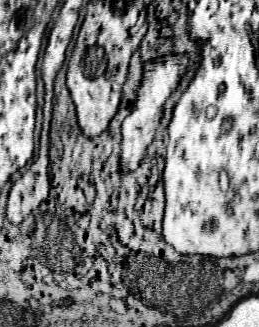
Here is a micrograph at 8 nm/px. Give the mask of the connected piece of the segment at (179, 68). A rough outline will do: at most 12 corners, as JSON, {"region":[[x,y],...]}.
{"region":[[189,55],[143,65],[121,125],[121,171],[135,171],[155,139],[163,105]]}

